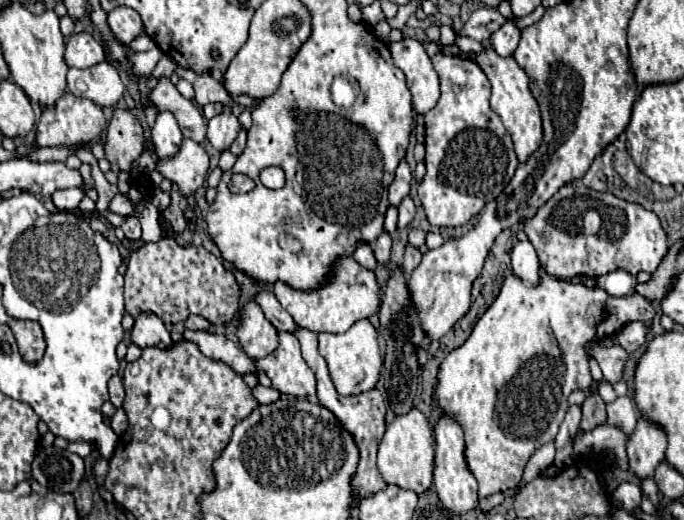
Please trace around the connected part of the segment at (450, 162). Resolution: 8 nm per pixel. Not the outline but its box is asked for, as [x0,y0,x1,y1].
[418,53,518,227]

